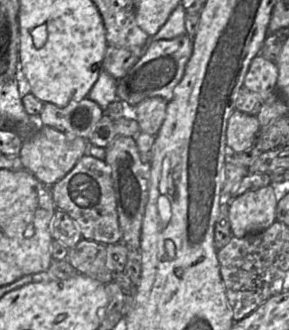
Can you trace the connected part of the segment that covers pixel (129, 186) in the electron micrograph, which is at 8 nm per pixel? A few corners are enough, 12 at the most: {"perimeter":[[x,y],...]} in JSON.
{"perimeter":[[136,137],[105,149],[121,242],[139,249],[151,165]]}

